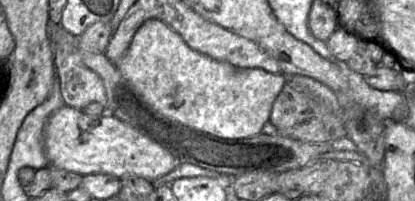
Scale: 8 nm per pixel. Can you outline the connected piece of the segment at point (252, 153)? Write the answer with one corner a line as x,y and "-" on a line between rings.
48,20
47,36
50,40
54,56
54,45
74,45
75,48
80,49
80,55
84,64
94,71
102,80
107,96
107,109
105,114
112,114
119,120
127,123
133,128
137,129
142,134
148,136
153,141
160,144
163,148
168,150
180,163
190,163
199,167
209,169
218,173
227,173
233,176
240,176
254,171
269,171
274,173
283,173
289,170
296,170
307,166
313,161
320,160
338,160
351,161
358,164
369,165
365,155
354,144
349,137
342,137
336,140
327,142
309,143
300,140
295,140
286,135
282,135
273,128
269,128
263,132
246,138
222,138
212,134
196,130
187,125
184,125
176,120
168,118
150,107
142,98
130,87
127,81
122,77
121,73
112,61
110,61
105,54
96,54
88,52
80,48
79,37
67,32
60,24
56,24

